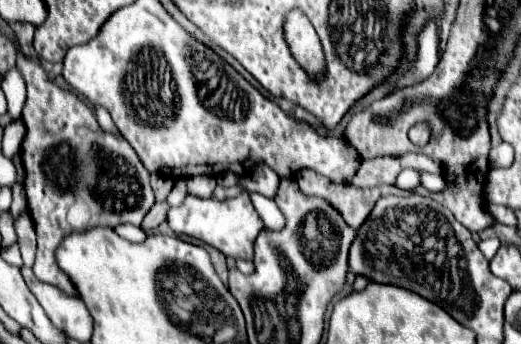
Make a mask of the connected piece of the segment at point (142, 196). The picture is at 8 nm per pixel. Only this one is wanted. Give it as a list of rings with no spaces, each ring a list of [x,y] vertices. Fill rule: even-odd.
[[[18,54],[16,66],[28,86],[28,98],[26,98],[26,104],[22,110],[26,136],[22,140],[20,152],[22,152],[22,166],[24,166],[24,190],[26,190],[26,198],[28,198],[28,212],[34,220],[36,236],[38,236],[34,274],[36,274],[36,278],[40,278],[40,282],[56,286],[64,294],[80,296],[80,294],[76,294],[72,280],[56,266],[56,258],[54,258],[56,248],[60,246],[60,242],[64,240],[66,234],[80,232],[80,230],[86,230],[92,226],[106,226],[106,228],[116,228],[120,224],[138,226],[154,204],[154,192],[150,188],[150,174],[148,174],[148,170],[144,170],[140,158],[128,144],[124,144],[120,140],[116,142],[110,136],[106,142],[106,134],[98,126],[94,112],[86,104],[82,104],[74,94],[54,86],[54,82],[48,80],[48,76],[40,68],[40,64],[34,64],[24,54]],[[108,168],[114,168],[114,178],[116,178],[112,208],[106,204],[106,196],[100,194],[100,178],[102,178],[104,170],[108,170]]]

